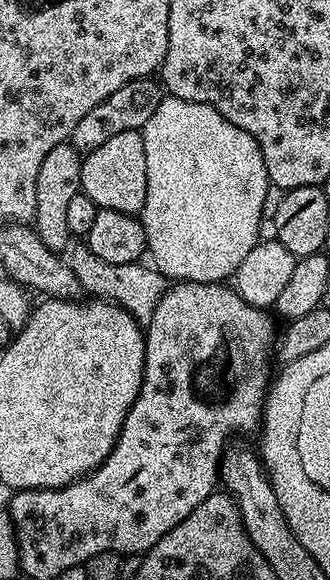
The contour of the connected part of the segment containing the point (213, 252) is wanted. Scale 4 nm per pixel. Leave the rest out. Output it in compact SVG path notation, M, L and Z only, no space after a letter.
M167 95L157 105L153 117L145 121L142 129L145 141L146 205L141 222L146 233L147 255L165 281L151 267L132 265L118 267L101 261L86 245L70 248L69 262L80 288L99 301L110 301L127 311L134 319L150 319L157 301L167 290L169 281L190 283L216 283L228 280L249 250L259 242L263 225L262 206L268 186L265 161L261 149L245 129L237 129L213 105L181 101Z

